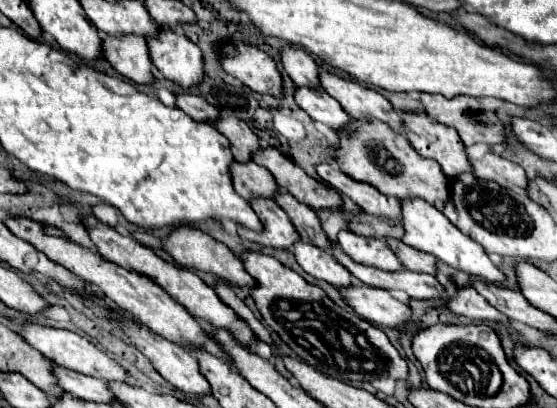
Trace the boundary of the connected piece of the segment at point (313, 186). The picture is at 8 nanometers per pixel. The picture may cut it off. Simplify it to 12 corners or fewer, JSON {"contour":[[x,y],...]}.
{"contour":[[274,147],[252,157],[276,183],[314,209],[342,207],[334,189],[308,177]]}

